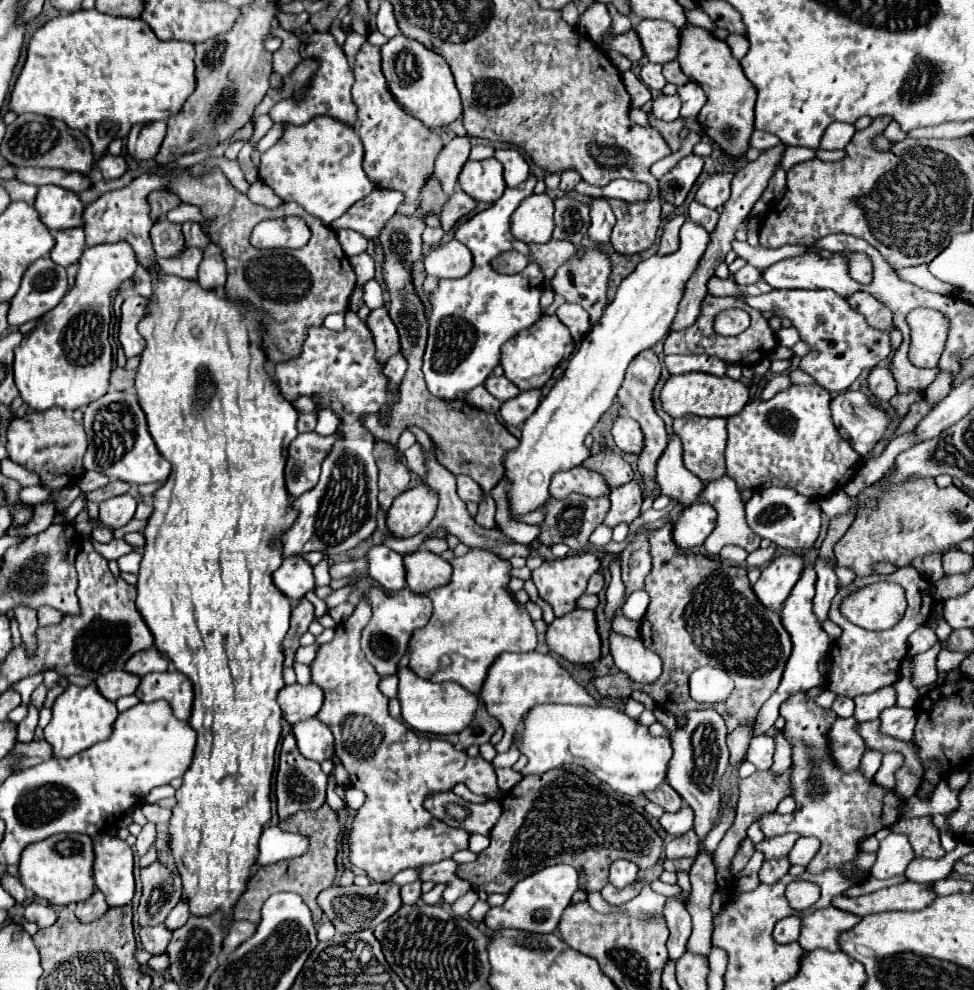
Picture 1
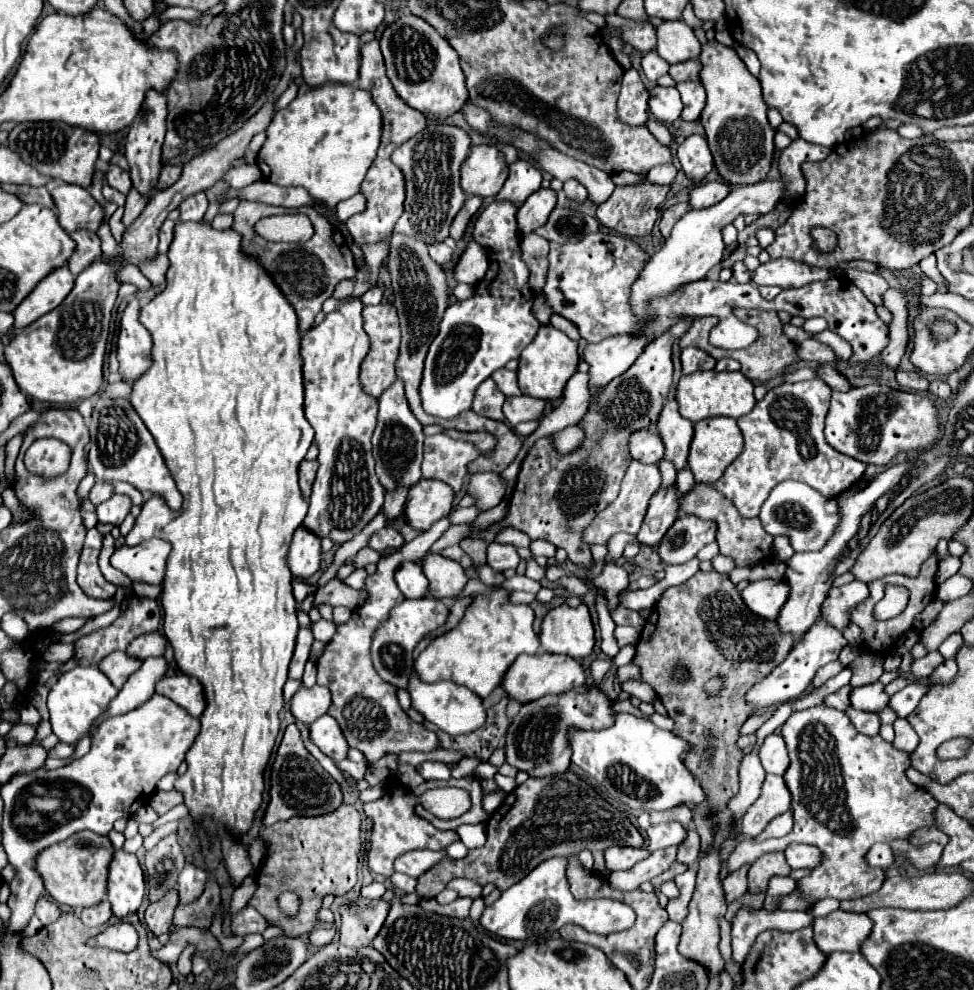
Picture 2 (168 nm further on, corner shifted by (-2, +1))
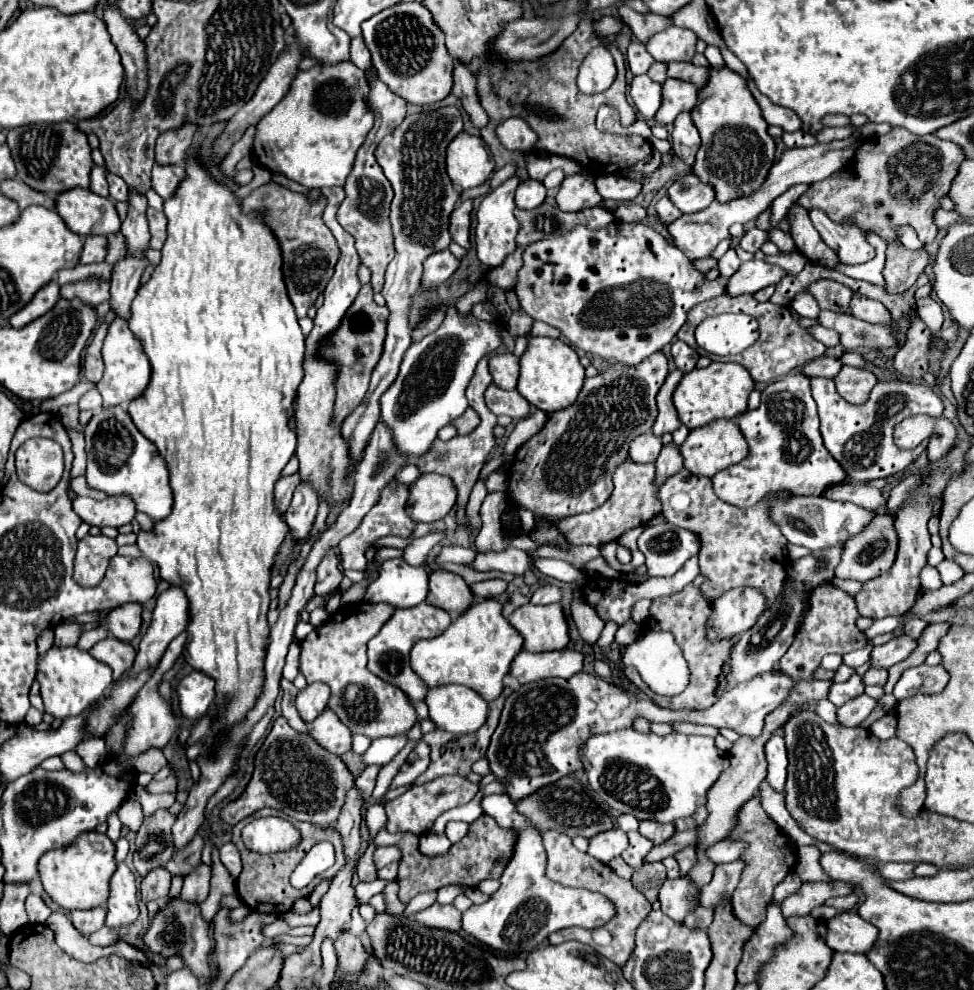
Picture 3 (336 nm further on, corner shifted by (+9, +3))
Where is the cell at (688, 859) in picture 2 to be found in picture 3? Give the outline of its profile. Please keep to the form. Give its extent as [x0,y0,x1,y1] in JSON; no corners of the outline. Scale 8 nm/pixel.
[675,848,697,876]

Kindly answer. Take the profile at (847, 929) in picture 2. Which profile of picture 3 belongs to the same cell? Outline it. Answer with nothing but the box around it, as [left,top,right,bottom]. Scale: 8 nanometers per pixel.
[825,912,879,954]

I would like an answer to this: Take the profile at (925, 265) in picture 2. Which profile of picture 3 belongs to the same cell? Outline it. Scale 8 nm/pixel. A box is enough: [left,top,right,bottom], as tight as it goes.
[897,226,923,248]

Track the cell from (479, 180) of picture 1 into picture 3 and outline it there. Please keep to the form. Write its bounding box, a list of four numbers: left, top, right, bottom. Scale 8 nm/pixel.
[447,132,495,190]

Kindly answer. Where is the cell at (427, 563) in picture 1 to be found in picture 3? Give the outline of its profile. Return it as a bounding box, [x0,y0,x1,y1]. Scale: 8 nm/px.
[427,570,475,612]

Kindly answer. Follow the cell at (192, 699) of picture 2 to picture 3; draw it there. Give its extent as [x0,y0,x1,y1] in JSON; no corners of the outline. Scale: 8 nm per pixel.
[175,672,215,720]

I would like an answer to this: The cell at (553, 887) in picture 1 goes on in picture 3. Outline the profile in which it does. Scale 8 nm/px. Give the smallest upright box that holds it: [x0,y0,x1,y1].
[461,794,615,956]

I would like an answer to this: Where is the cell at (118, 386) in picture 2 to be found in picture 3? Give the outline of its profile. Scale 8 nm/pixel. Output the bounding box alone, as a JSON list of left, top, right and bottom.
[79,388,101,412]

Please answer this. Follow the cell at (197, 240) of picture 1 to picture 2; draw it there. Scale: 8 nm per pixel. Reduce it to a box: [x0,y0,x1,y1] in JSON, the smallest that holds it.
[180,194,208,222]

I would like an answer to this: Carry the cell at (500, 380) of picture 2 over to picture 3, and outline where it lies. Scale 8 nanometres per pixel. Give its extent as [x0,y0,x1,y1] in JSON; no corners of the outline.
[489,352,519,390]

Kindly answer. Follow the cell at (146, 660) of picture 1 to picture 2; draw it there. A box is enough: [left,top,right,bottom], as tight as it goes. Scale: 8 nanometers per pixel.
[126,634,166,660]

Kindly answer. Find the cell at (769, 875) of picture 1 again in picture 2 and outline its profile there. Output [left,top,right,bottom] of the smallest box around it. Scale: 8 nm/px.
[764,876,796,910]

